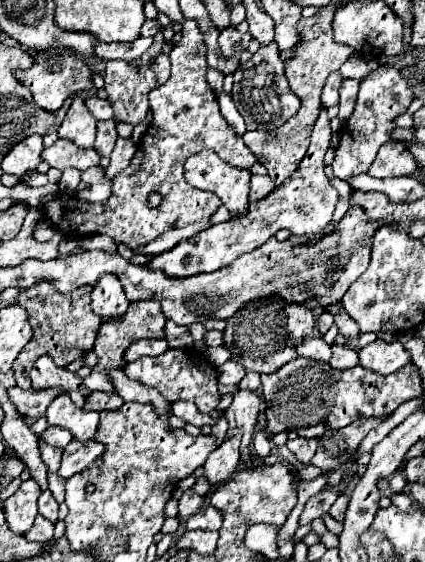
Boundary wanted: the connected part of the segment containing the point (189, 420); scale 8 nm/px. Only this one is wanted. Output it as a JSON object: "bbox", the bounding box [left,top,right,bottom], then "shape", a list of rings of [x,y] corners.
{"bbox":[172,402,216,428],"shape":[[[176,402],[176,404],[172,404],[172,414],[186,420],[186,424],[194,424],[198,428],[202,428],[204,424],[210,424],[210,426],[216,424],[216,420],[212,416],[202,414],[192,402]]]}

